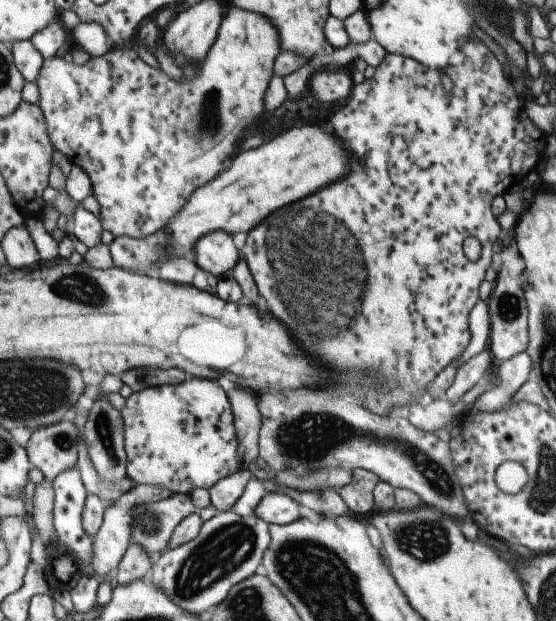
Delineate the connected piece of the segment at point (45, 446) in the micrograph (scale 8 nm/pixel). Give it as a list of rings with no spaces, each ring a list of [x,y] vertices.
[[[59,421],[34,429],[25,446],[31,467],[38,468],[43,478],[52,484],[53,479],[63,470],[75,468],[77,460],[77,426],[71,422]]]

